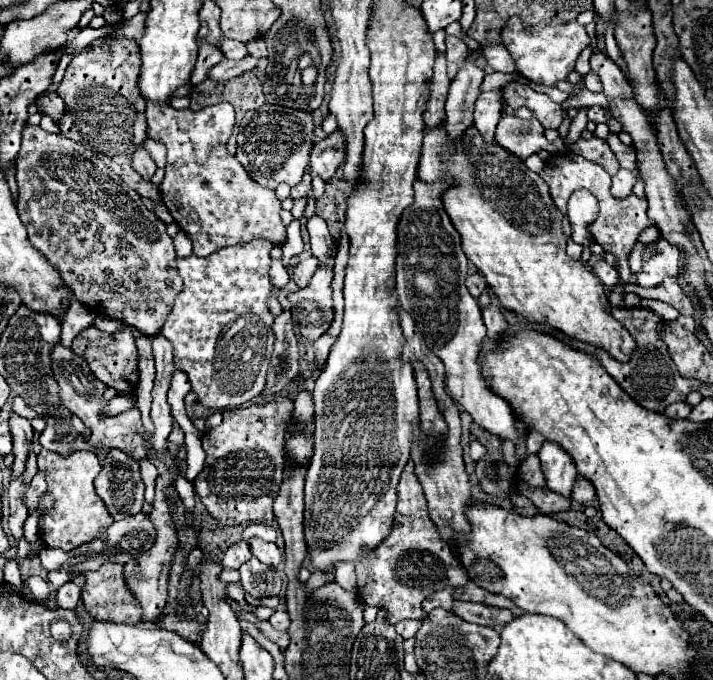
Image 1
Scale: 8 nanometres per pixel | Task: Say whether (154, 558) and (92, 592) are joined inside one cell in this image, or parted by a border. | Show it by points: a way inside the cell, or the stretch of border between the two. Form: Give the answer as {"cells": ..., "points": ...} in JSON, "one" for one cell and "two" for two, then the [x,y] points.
{"cells":"two","points":[[123,565],[123,579],[125,580],[126,586],[128,587],[128,590],[134,595],[134,598],[138,601],[138,604],[142,609],[141,624]]}

